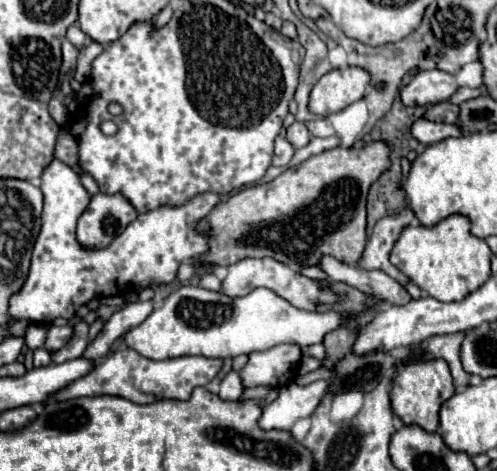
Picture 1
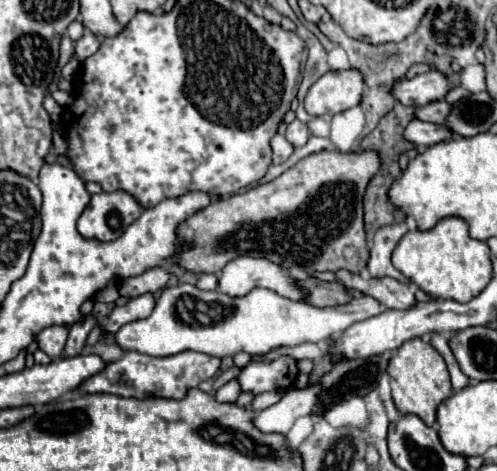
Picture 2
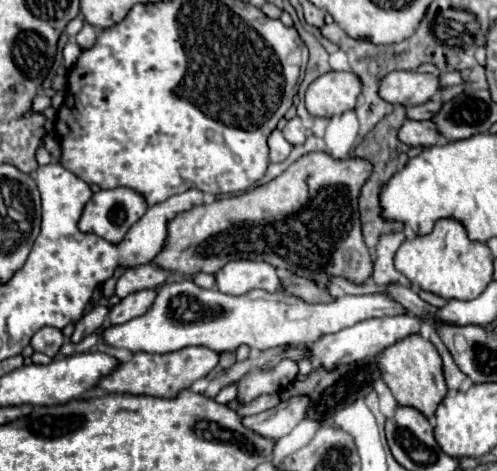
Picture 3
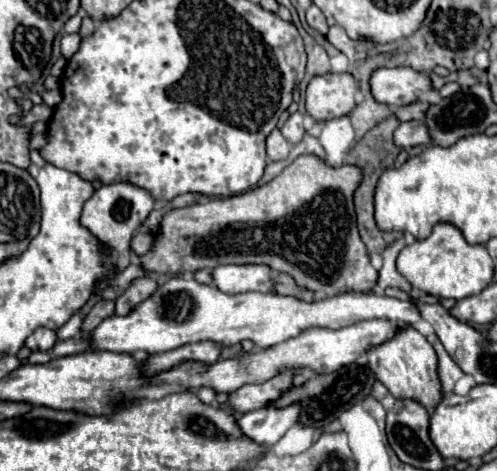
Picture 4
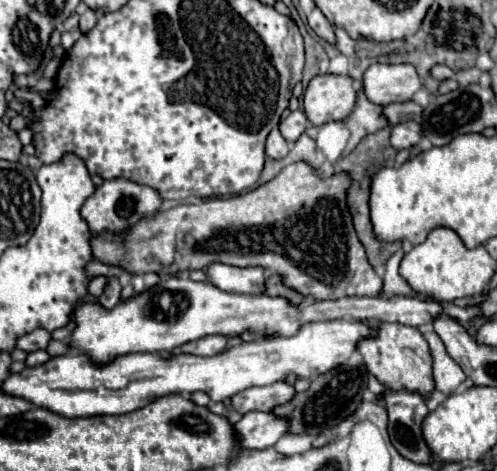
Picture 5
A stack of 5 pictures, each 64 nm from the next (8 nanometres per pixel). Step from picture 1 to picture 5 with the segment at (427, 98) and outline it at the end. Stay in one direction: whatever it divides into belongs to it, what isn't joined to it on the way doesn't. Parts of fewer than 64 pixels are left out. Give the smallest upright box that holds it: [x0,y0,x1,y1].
[364,64,422,106]

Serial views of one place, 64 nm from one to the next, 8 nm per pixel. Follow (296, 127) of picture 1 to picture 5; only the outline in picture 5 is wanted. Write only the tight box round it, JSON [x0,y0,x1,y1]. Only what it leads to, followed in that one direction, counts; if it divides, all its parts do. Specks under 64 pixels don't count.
[280,110,306,144]

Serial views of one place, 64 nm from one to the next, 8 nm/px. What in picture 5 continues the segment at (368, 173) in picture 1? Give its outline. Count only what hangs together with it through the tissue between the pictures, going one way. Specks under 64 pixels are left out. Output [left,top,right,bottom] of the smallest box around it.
[92,160,382,300]

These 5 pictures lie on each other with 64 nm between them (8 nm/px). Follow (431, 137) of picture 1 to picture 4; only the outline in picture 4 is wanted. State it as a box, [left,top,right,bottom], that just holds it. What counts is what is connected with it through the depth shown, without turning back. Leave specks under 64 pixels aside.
[394,122,430,148]

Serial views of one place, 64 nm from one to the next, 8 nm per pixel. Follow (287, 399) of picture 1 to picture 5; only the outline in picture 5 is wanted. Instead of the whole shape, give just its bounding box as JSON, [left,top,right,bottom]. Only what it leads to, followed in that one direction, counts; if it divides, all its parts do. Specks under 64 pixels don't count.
[234,412,288,450]

